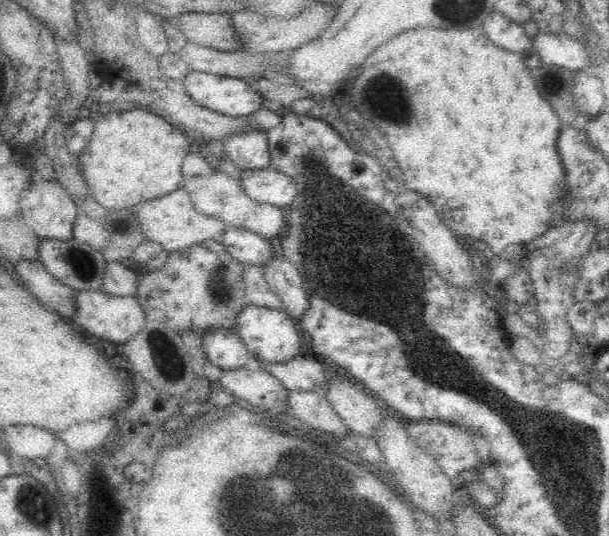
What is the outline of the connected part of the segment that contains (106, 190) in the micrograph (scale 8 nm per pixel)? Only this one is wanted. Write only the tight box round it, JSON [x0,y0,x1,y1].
[77,99,202,214]

